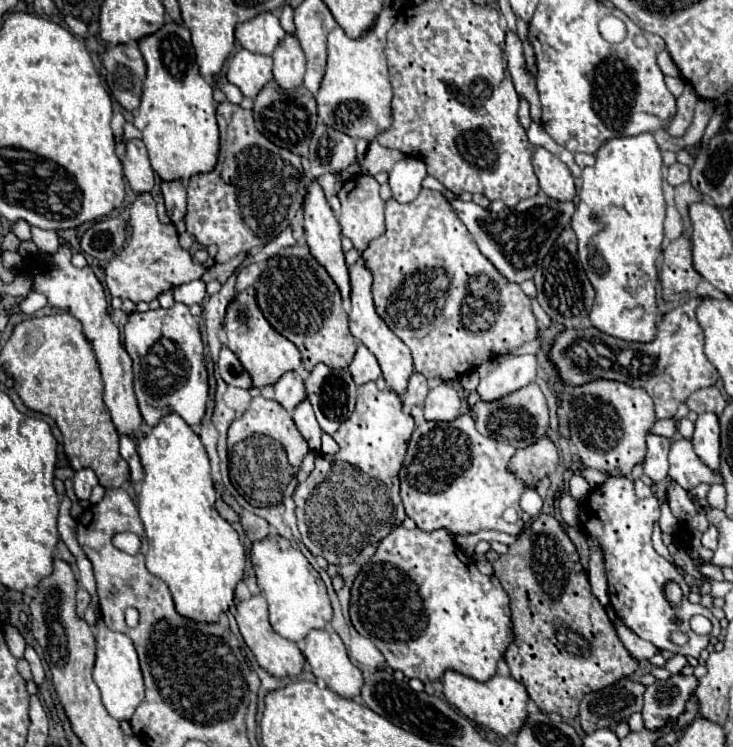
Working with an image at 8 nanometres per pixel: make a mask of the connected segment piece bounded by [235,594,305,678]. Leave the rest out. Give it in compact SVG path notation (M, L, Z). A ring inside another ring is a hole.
M261 594L241 602L237 606L235 618L237 618L245 644L251 648L251 652L255 654L255 658L263 670L267 670L271 676L277 676L277 678L295 678L303 672L303 666L305 666L303 652L299 650L299 646L295 642L289 642L287 638L281 638L277 632L273 632L273 628L269 624L269 614L267 614L267 602Z

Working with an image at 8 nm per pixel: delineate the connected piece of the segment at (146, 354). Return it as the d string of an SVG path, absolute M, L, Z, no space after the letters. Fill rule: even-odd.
M175 304L171 308L129 314L127 324L123 328L123 346L133 360L135 396L137 396L139 410L141 410L145 424L153 428L165 414L177 412L189 426L199 426L205 416L209 386L207 386L207 370L203 362L203 342L199 334L199 324L191 316L189 308L185 304Z

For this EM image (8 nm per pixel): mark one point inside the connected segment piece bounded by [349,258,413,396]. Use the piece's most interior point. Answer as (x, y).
(394, 357)

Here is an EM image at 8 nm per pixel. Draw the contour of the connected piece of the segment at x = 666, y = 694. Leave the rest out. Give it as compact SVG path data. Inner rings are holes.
M673 674L667 680L657 680L645 690L645 704L643 704L643 720L645 728L655 730L663 726L669 718L675 718L685 708L689 694L697 688L699 680L683 674Z

